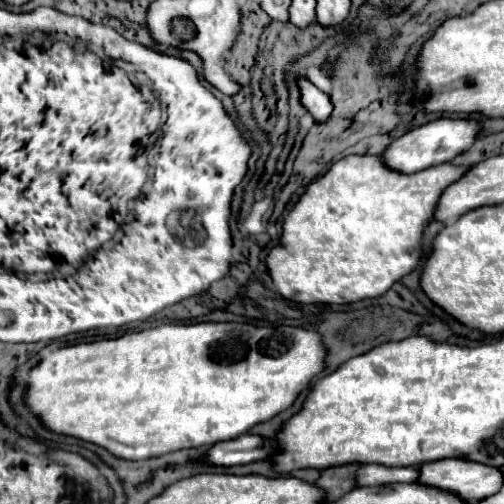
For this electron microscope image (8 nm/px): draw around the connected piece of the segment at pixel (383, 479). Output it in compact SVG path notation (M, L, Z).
M360 466L356 470L356 486L382 486L396 482L414 482L418 478L418 468L386 468L386 466Z

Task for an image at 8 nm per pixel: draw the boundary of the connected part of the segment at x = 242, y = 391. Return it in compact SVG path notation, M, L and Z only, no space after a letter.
M202 322L202 324L164 324L150 330L124 334L116 340L98 340L98 342L82 342L68 348L58 348L46 354L26 376L26 394L24 406L42 422L42 426L54 434L64 434L72 438L80 438L84 442L106 448L112 456L122 460L146 460L154 456L162 456L168 452L184 450L184 448L210 448L216 442L238 438L246 434L254 424L270 420L278 412L286 410L294 404L294 398L300 390L304 390L312 376L322 372L322 342L318 342L318 334L302 328L278 326L278 328L254 328L252 324L236 324L236 322Z

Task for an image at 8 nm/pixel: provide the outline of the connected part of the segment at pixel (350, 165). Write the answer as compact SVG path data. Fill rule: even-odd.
M380 156L340 158L326 174L306 186L304 194L282 222L280 246L276 246L266 258L266 268L276 292L282 298L300 304L350 304L382 296L422 260L418 248L420 236L424 226L432 220L440 192L466 170L468 166L440 164L416 174L400 174L386 170Z

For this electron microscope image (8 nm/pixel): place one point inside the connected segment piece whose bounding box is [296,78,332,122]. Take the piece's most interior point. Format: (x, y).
(315, 101)

